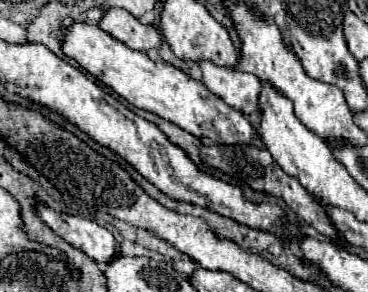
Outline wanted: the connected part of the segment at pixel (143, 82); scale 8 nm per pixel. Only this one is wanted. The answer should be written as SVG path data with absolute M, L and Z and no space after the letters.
M73 23L65 29L63 53L75 59L87 73L95 79L111 87L117 95L127 99L131 105L139 109L147 109L181 129L189 131L199 139L211 139L213 143L229 143L229 145L251 145L257 137L257 129L245 113L229 107L223 99L213 95L201 81L191 79L181 69L159 61L151 61L147 53L129 49L121 41L113 39L109 33L101 31L89 23Z

